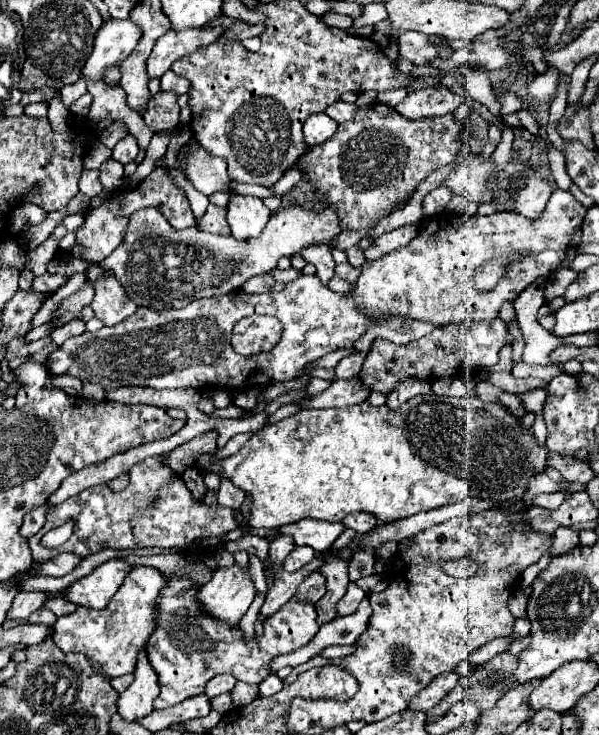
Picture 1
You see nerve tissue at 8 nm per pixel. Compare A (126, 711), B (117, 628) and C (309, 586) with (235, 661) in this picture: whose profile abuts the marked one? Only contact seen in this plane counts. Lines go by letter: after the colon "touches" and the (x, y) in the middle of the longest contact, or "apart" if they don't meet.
A: touches (157, 677)
B: touches (157, 612)
C: touches (303, 601)

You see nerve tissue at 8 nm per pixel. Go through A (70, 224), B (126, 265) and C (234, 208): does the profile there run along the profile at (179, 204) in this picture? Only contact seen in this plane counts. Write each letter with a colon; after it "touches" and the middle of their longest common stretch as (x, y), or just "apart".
A: touches (82, 223)
B: touches (161, 215)
C: apart

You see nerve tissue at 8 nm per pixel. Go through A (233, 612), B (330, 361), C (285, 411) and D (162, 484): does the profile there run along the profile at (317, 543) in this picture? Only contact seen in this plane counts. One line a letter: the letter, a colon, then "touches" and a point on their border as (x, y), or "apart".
A: apart
B: apart
C: apart
D: apart

